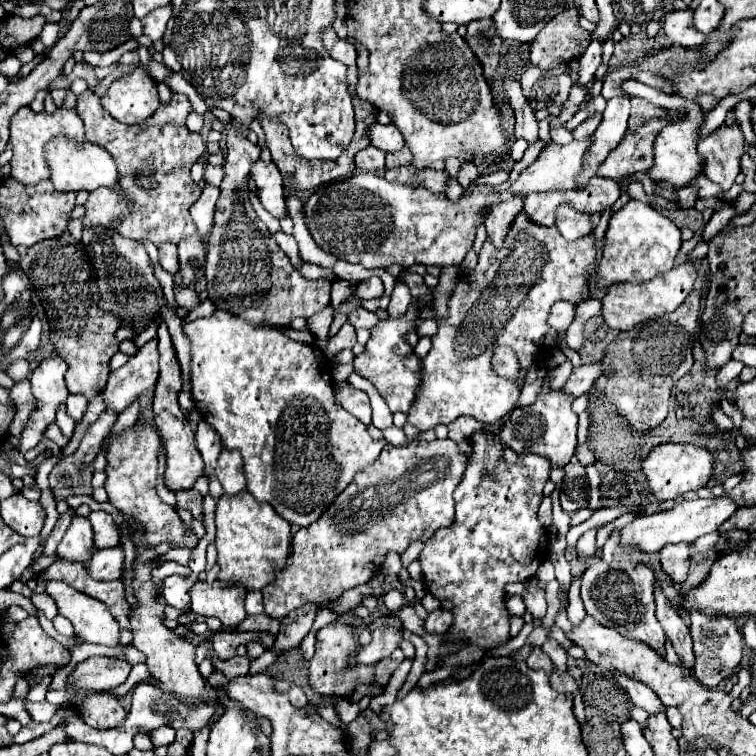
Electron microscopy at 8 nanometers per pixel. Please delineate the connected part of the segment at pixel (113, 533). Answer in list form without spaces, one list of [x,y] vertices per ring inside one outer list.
[[[92,511],[88,519],[92,521],[92,527],[94,527],[94,549],[118,545],[118,531],[110,513]]]

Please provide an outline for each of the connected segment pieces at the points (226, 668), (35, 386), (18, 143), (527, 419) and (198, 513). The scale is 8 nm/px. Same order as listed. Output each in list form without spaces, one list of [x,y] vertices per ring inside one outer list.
[[[208,649],[206,657],[212,661],[212,667],[226,673],[228,679],[232,677],[240,677],[240,675],[246,675],[248,673],[248,667],[250,667],[250,659],[248,657],[234,657],[234,659],[220,659],[216,655],[214,649]]]
[[[34,371],[30,377],[32,395],[36,397],[36,409],[32,411],[26,427],[22,431],[20,451],[36,447],[44,439],[48,425],[56,421],[56,409],[68,397],[64,383],[66,371]]]
[[[22,107],[10,121],[10,143],[14,149],[14,157],[10,161],[12,165],[12,177],[20,181],[22,185],[36,185],[42,179],[48,179],[48,165],[44,161],[44,145],[56,137],[56,135],[66,135],[76,141],[84,141],[84,125],[82,119],[76,115],[74,109],[64,109],[58,107],[52,115],[42,111],[34,113],[30,107]]]
[[[544,391],[534,405],[512,411],[510,421],[500,429],[500,437],[516,453],[536,453],[550,459],[552,467],[566,467],[576,449],[578,415],[572,411],[572,401],[564,391]]]
[[[194,489],[178,491],[176,497],[178,497],[178,505],[176,505],[178,509],[184,507],[184,509],[188,509],[196,519],[202,521],[202,495],[200,495],[198,491],[194,491]]]

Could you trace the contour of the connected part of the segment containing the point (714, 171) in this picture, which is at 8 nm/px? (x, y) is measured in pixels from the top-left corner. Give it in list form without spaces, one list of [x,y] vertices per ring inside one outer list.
[[[722,123],[714,133],[698,143],[698,151],[706,157],[704,175],[728,191],[740,173],[740,157],[744,155],[744,137],[738,123]]]

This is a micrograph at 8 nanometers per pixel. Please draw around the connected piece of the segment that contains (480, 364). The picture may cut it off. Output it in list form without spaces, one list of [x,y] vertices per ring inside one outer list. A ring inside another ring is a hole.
[[[520,213],[512,223],[512,229],[508,231],[502,249],[496,251],[490,239],[486,239],[478,255],[476,269],[458,281],[448,301],[450,317],[438,323],[438,333],[432,337],[432,349],[422,359],[420,391],[416,393],[416,403],[412,403],[412,411],[408,411],[408,423],[418,427],[420,431],[428,431],[442,423],[448,425],[460,415],[470,415],[482,425],[492,425],[500,417],[504,417],[520,397],[526,369],[538,363],[544,355],[542,343],[548,331],[546,321],[550,307],[560,299],[570,301],[574,305],[578,305],[580,299],[584,299],[594,261],[596,261],[594,235],[586,235],[576,241],[566,241],[556,227],[540,227],[532,223],[526,217],[526,213]],[[500,345],[508,345],[518,353],[518,361],[522,365],[522,379],[518,383],[498,377],[490,367],[492,351],[494,347]]]

